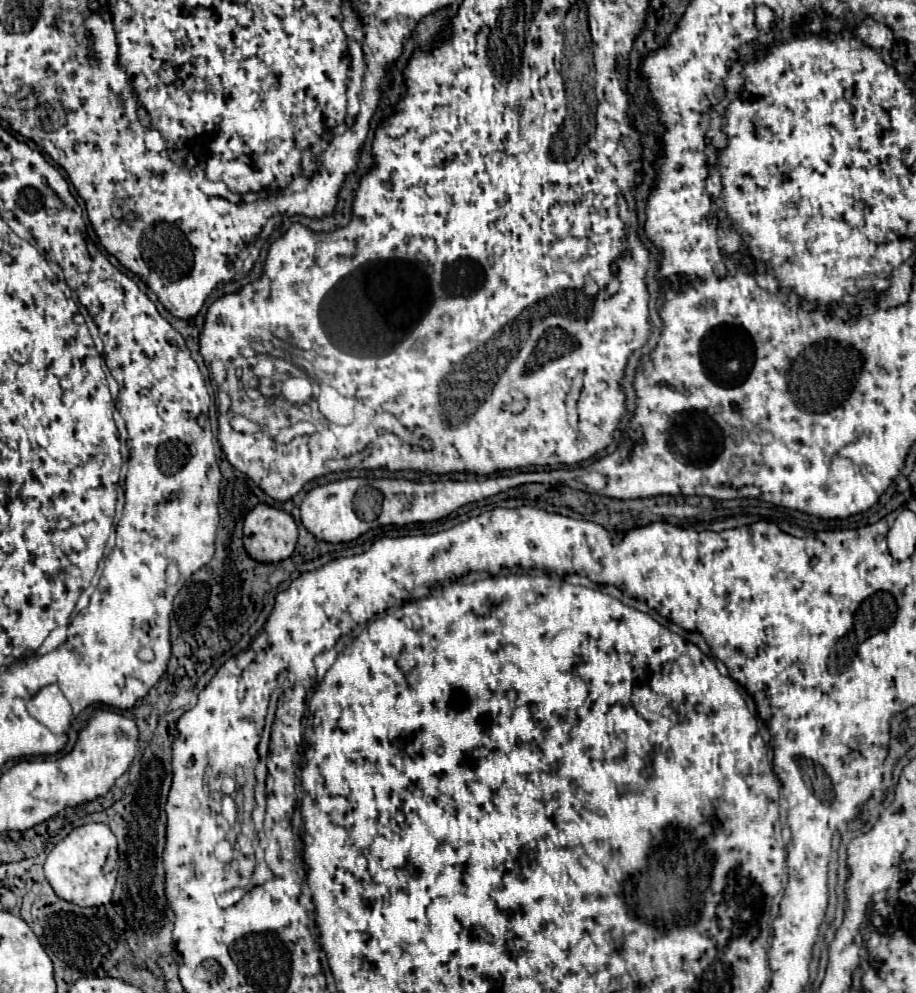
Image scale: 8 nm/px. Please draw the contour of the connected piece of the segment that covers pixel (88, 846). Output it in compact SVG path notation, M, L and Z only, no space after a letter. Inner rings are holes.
M87 823L73 829L51 849L45 859L45 877L65 901L75 901L75 905L81 907L99 907L111 901L117 881L117 867L119 853L113 831L105 823Z

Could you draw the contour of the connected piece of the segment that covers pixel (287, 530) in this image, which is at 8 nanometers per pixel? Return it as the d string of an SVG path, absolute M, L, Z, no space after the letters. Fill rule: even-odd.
M257 505L245 517L243 543L251 559L259 563L279 563L295 551L297 525L287 511Z

